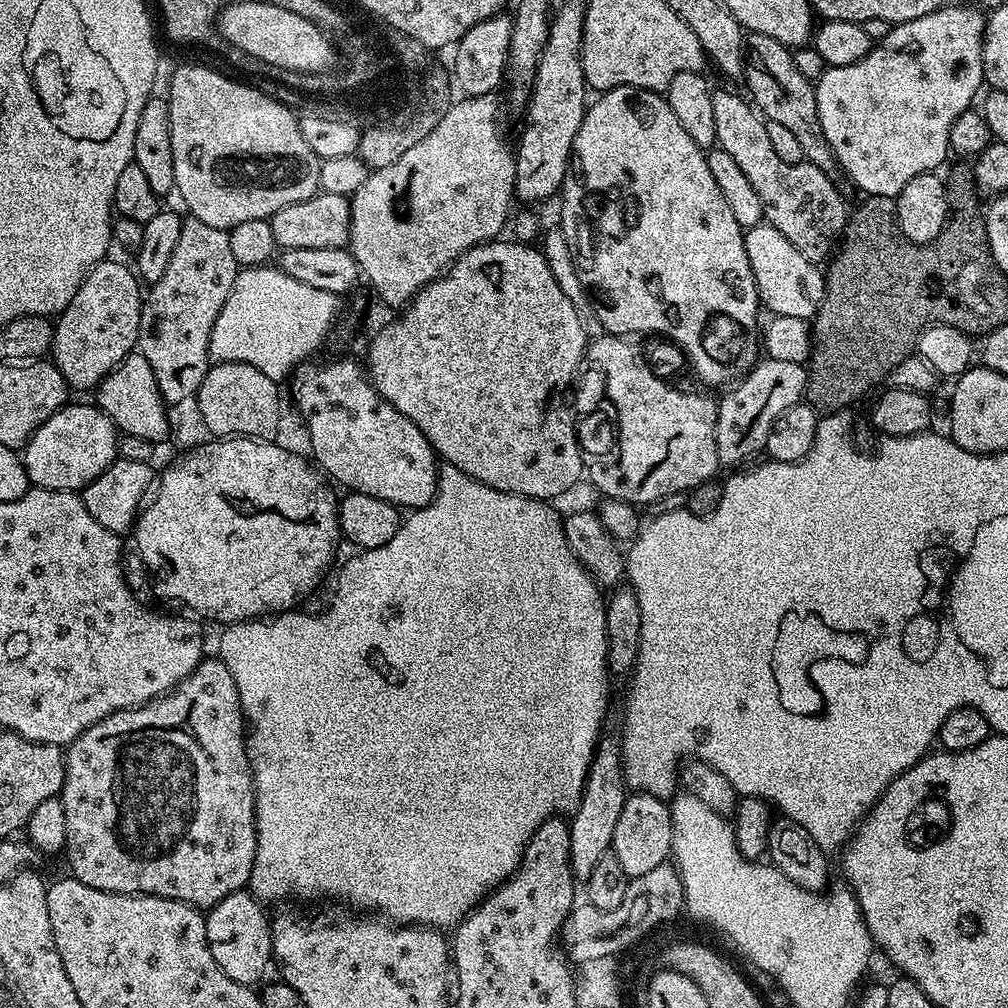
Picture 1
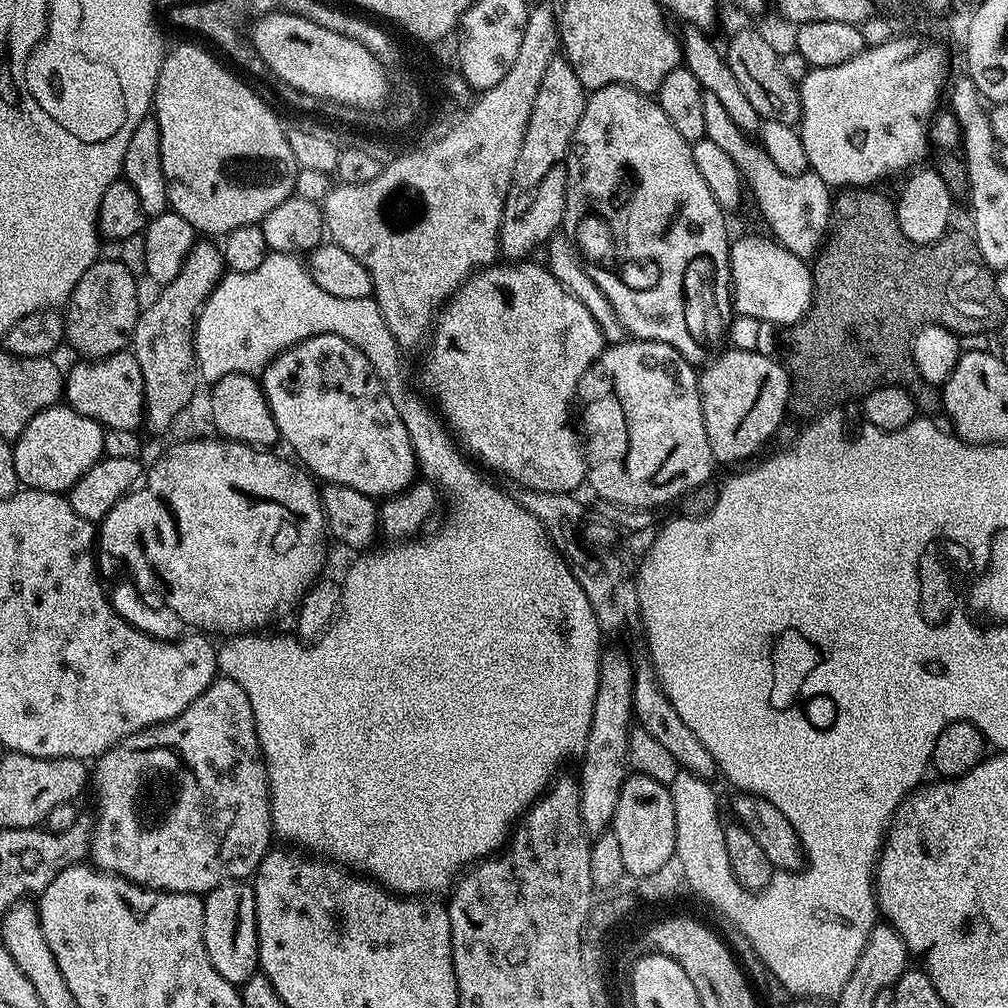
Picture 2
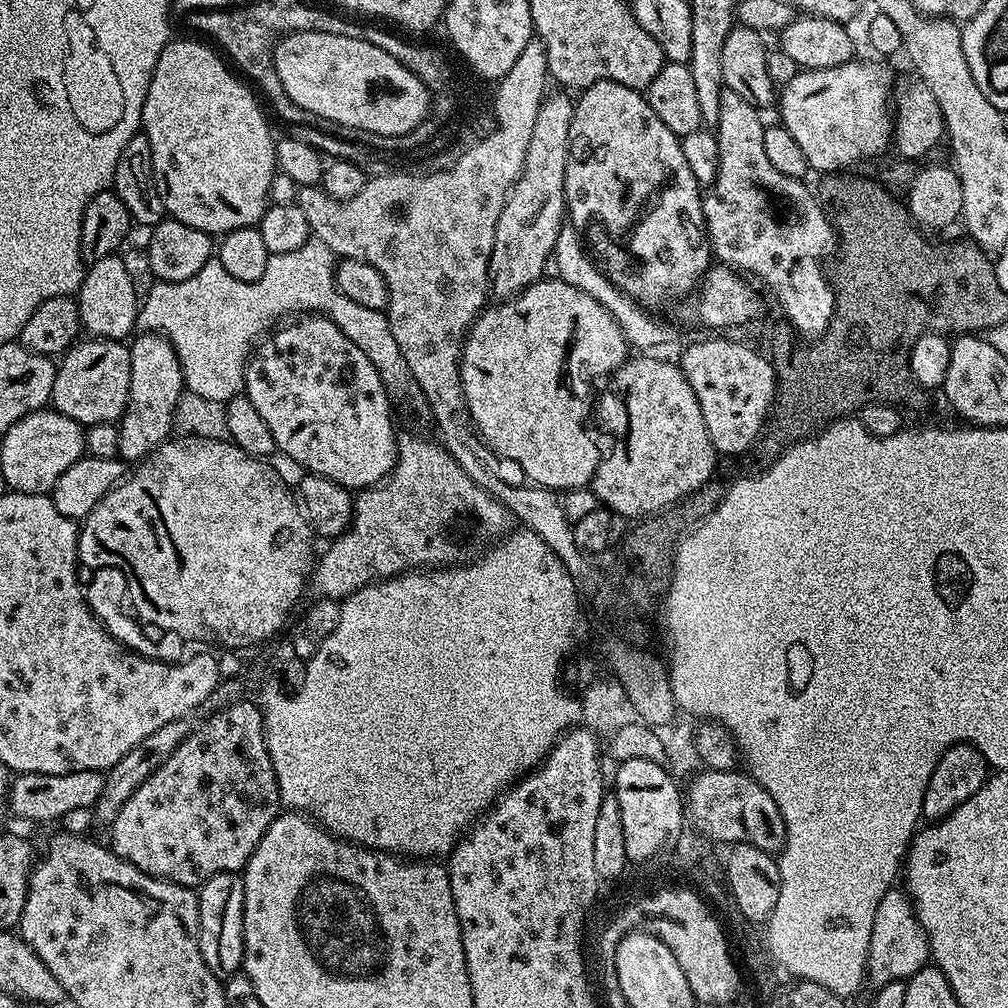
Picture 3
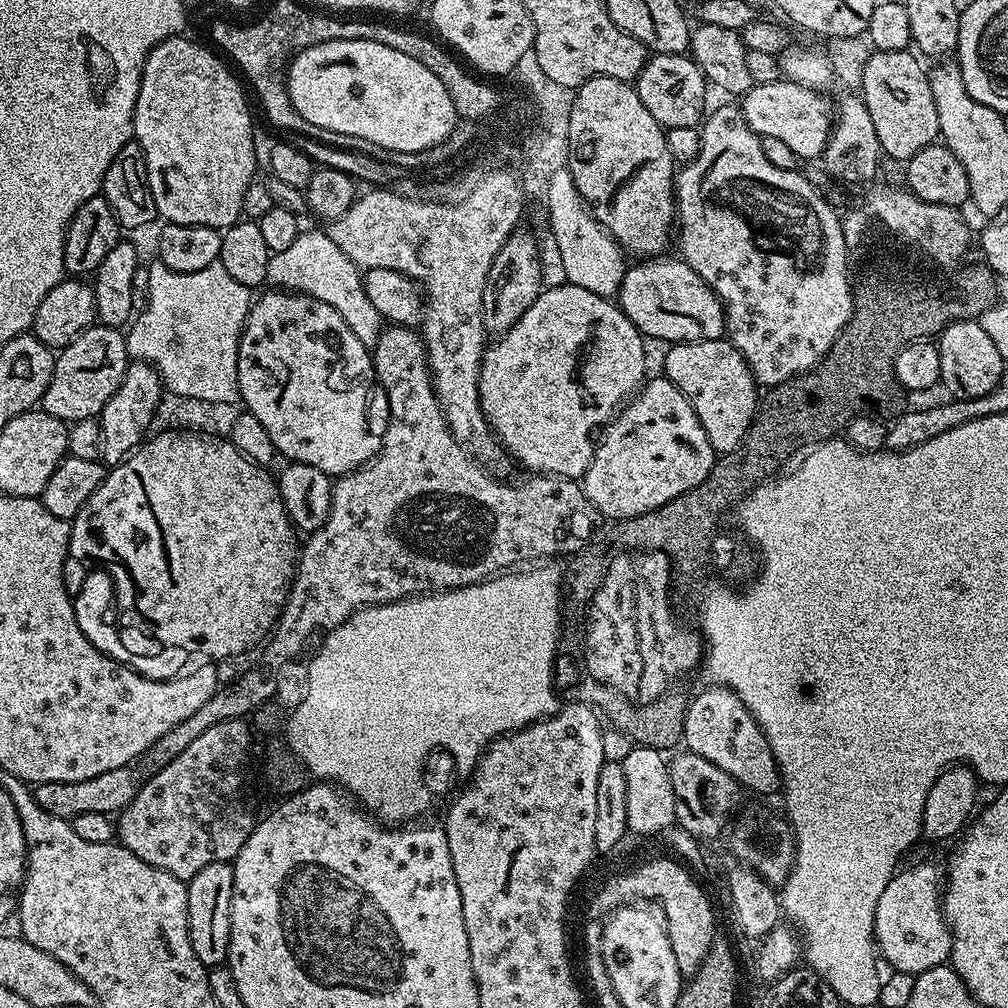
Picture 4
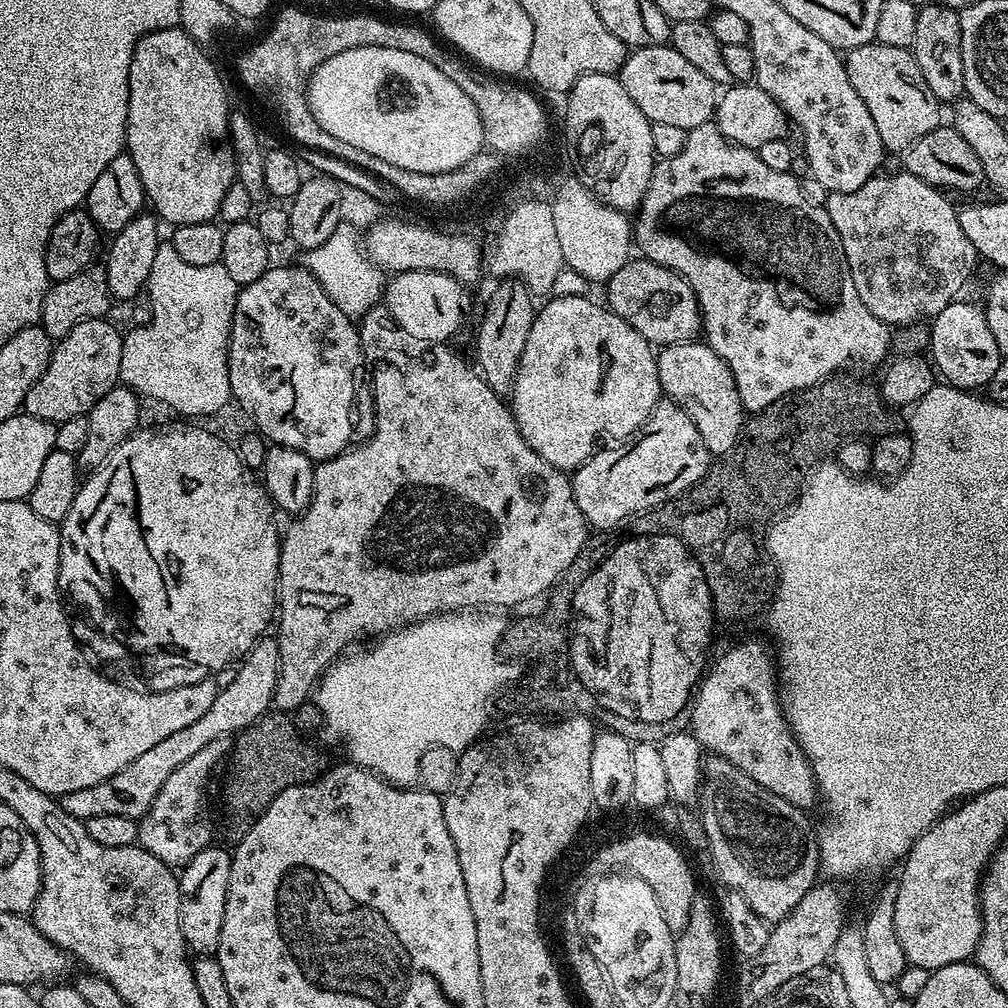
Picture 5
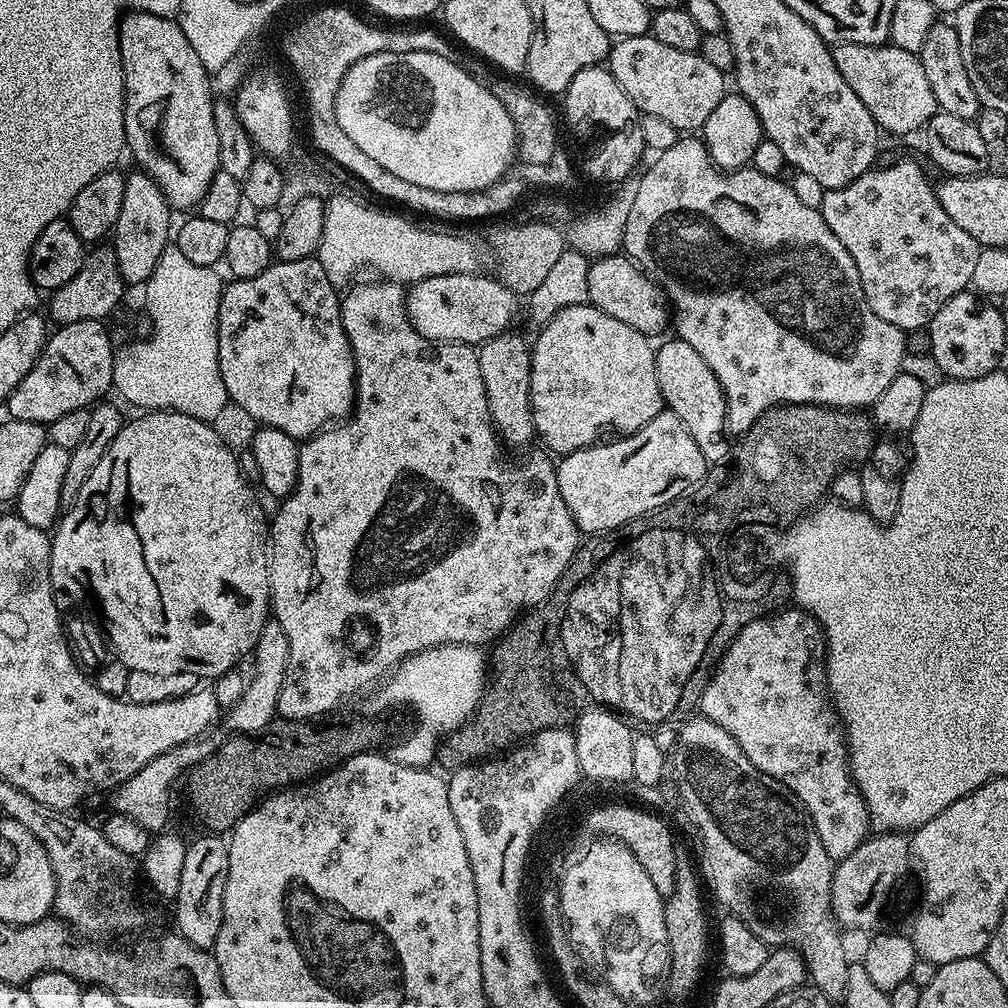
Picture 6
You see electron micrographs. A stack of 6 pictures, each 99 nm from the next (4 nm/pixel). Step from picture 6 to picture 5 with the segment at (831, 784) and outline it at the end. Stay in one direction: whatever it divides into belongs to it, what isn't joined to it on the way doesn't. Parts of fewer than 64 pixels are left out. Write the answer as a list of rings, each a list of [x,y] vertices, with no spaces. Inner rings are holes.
[[[744,640],[734,645],[729,652],[722,653],[717,660],[715,657],[714,663],[705,671],[695,689],[690,704],[690,731],[705,753],[726,758],[738,766],[742,774],[754,778],[758,786],[770,790],[770,794],[778,794],[778,798],[786,798],[786,802],[795,808],[812,810],[818,804],[816,780],[812,777],[808,757],[798,746],[792,729],[784,720],[784,709],[780,707],[778,699],[778,672],[774,667],[774,652],[769,645],[768,648],[760,640]]]

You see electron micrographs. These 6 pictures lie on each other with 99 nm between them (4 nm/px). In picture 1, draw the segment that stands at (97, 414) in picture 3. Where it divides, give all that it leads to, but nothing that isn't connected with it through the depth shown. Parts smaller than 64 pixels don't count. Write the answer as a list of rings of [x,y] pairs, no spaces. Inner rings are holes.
[[[133,350],[124,357],[124,361],[113,368],[103,382],[95,389],[95,403],[105,412],[125,436],[146,438],[153,442],[169,435],[168,410],[162,394],[158,390],[158,378],[150,370],[150,362],[138,350]]]

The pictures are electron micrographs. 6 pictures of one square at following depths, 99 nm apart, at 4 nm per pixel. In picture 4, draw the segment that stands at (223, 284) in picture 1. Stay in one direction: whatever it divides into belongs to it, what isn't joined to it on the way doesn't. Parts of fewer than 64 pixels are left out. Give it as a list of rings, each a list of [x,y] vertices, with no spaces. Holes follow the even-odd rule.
[[[143,362],[129,363],[118,390],[114,390],[110,402],[106,402],[98,417],[102,430],[100,460],[105,465],[115,466],[122,463],[130,453],[135,452],[144,443],[149,435],[148,427],[150,429],[153,427],[156,414],[160,410],[160,402],[165,395],[164,384],[152,365]]]

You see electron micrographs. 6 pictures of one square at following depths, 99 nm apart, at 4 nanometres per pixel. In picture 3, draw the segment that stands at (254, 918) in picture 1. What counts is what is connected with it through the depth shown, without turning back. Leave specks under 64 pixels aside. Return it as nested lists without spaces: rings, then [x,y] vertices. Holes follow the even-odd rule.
[[[235,872],[214,874],[199,885],[200,949],[206,966],[227,978],[244,967],[244,877]]]

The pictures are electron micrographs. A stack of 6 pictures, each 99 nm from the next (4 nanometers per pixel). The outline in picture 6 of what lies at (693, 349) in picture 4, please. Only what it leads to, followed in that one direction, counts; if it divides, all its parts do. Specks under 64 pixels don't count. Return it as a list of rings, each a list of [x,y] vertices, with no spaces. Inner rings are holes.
[[[678,338],[671,339],[661,348],[659,345],[655,349],[658,386],[667,411],[673,412],[682,422],[682,426],[686,426],[690,438],[694,438],[694,446],[702,450],[705,461],[727,461],[730,456],[730,444],[724,441],[728,423],[722,386],[718,378],[714,378],[714,370],[706,366],[702,354],[698,354],[694,346],[686,346],[686,342]]]

